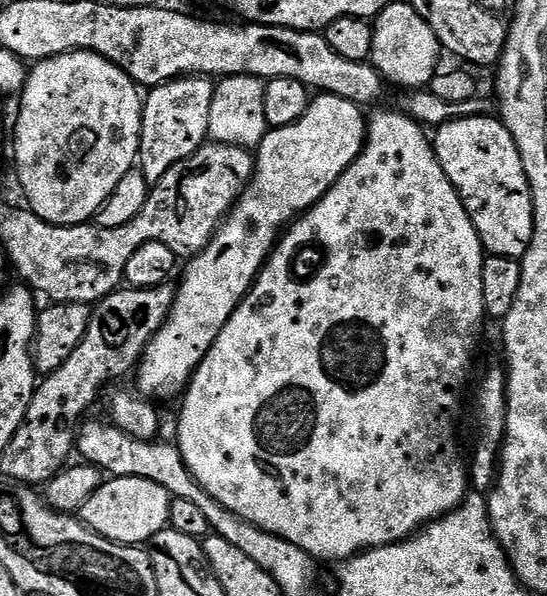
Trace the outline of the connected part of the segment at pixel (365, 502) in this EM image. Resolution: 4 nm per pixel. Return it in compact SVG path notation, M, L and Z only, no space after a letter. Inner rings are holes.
M404 111L377 113L374 117L370 116L367 121L365 146L361 148L361 154L355 159L355 163L351 163L351 167L347 167L347 171L343 171L343 175L339 175L339 179L329 188L327 195L323 195L323 199L319 199L316 205L305 210L296 221L288 226L287 232L278 240L273 252L270 253L264 269L257 276L253 286L249 288L249 293L238 303L237 310L233 312L231 319L227 319L223 331L219 331L219 339L215 339L211 351L207 351L207 355L199 363L199 367L193 373L193 378L189 381L183 396L180 398L180 401L182 400L181 418L177 421L175 443L181 448L181 454L191 471L191 475L203 487L203 491L207 491L213 499L219 499L219 503L223 503L223 507L227 507L227 511L247 519L247 523L255 523L255 527L259 527L271 535L279 535L283 539L287 539L287 543L295 543L295 547L303 547L303 551L307 551L322 563L328 563L328 561L344 563L350 557L356 557L358 553L366 549L387 547L397 541L405 541L414 533L424 529L430 521L438 521L440 517L446 517L448 513L465 504L465 498L471 489L471 469L467 464L467 453L461 450L461 441L457 438L457 420L461 417L461 400L465 397L465 388L468 387L469 376L473 373L473 352L477 349L477 336L481 333L481 324L486 324L487 321L483 307L483 263L485 258L486 254L482 250L481 240L463 207L460 195L447 179L443 167L439 167L439 159L433 150L430 134L418 121L413 120ZM308 245L318 245L319 248L326 249L329 254L326 255L321 270L310 281L296 281L293 278L293 260L296 259L297 252L307 248Z

